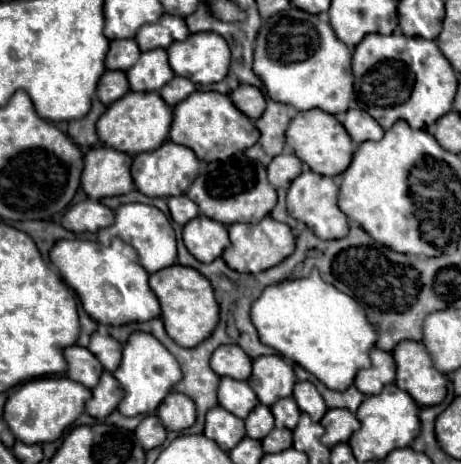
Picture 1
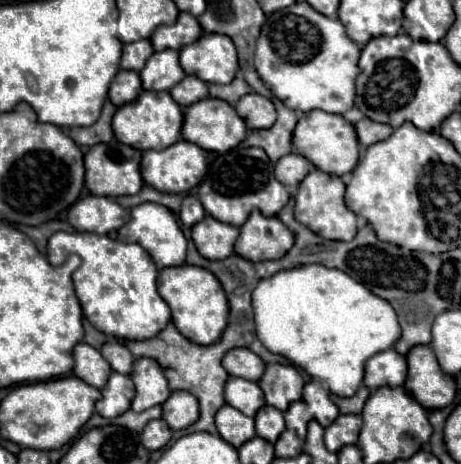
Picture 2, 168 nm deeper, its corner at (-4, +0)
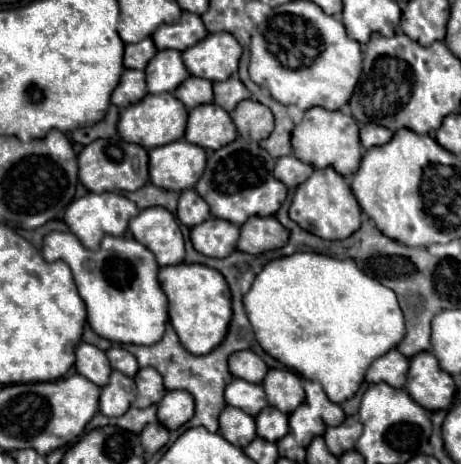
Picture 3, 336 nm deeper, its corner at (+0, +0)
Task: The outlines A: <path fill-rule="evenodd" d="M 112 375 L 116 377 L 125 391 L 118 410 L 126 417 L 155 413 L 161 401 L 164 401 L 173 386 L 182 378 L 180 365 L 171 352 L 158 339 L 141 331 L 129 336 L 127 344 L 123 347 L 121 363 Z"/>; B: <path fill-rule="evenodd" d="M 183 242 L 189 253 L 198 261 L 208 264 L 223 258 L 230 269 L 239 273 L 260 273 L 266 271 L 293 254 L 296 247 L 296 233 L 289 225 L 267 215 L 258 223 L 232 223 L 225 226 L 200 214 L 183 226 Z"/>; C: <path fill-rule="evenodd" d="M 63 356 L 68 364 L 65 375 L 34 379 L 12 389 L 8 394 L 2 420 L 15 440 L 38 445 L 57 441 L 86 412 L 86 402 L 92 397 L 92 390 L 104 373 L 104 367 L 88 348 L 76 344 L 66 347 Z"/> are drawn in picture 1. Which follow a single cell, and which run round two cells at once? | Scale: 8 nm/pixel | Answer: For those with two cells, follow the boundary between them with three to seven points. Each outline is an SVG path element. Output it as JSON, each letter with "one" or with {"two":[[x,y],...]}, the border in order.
{"A":"one","B":{"two":[[228,226],[229,245],[222,252],[222,257]]},"C":{"two":[[65,375],[78,383],[91,390]]}}

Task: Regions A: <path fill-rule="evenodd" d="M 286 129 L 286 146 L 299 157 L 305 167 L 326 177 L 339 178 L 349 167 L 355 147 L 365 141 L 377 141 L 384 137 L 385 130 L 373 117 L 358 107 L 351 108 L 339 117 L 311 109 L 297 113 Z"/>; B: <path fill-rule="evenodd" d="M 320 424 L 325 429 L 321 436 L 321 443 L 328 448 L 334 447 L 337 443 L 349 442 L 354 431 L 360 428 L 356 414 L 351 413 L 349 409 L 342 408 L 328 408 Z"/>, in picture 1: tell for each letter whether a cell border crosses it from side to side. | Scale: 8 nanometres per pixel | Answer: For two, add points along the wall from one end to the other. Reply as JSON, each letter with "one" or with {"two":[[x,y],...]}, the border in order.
{"A":{"two":[[339,117],[338,119],[345,131],[356,145]]},"B":"one"}

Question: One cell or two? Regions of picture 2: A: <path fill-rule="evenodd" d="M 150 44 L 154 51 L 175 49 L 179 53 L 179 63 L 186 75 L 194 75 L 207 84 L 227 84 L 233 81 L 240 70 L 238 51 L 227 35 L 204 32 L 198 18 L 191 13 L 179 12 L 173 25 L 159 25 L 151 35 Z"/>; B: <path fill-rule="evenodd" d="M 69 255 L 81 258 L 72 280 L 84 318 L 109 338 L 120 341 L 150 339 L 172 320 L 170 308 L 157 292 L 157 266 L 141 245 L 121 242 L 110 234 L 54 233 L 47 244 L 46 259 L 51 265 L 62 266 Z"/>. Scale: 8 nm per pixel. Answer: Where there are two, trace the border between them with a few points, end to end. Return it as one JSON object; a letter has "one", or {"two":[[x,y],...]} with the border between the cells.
{"A":{"two":[[203,31],[193,42],[184,44],[178,50]]},"B":"one"}

